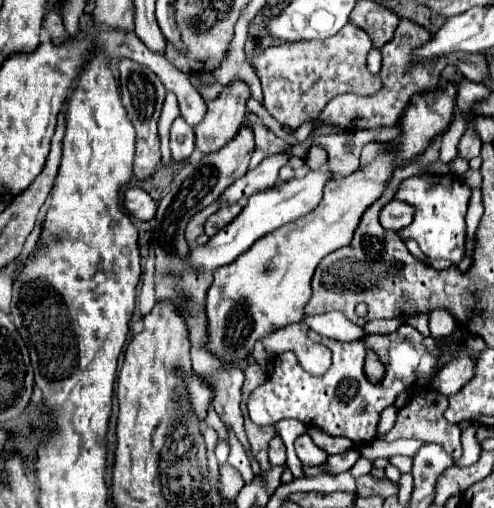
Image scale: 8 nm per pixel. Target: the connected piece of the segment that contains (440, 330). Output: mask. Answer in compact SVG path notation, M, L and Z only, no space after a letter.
M435 309L429 313L429 329L433 337L447 337L459 329L459 323L447 309Z

